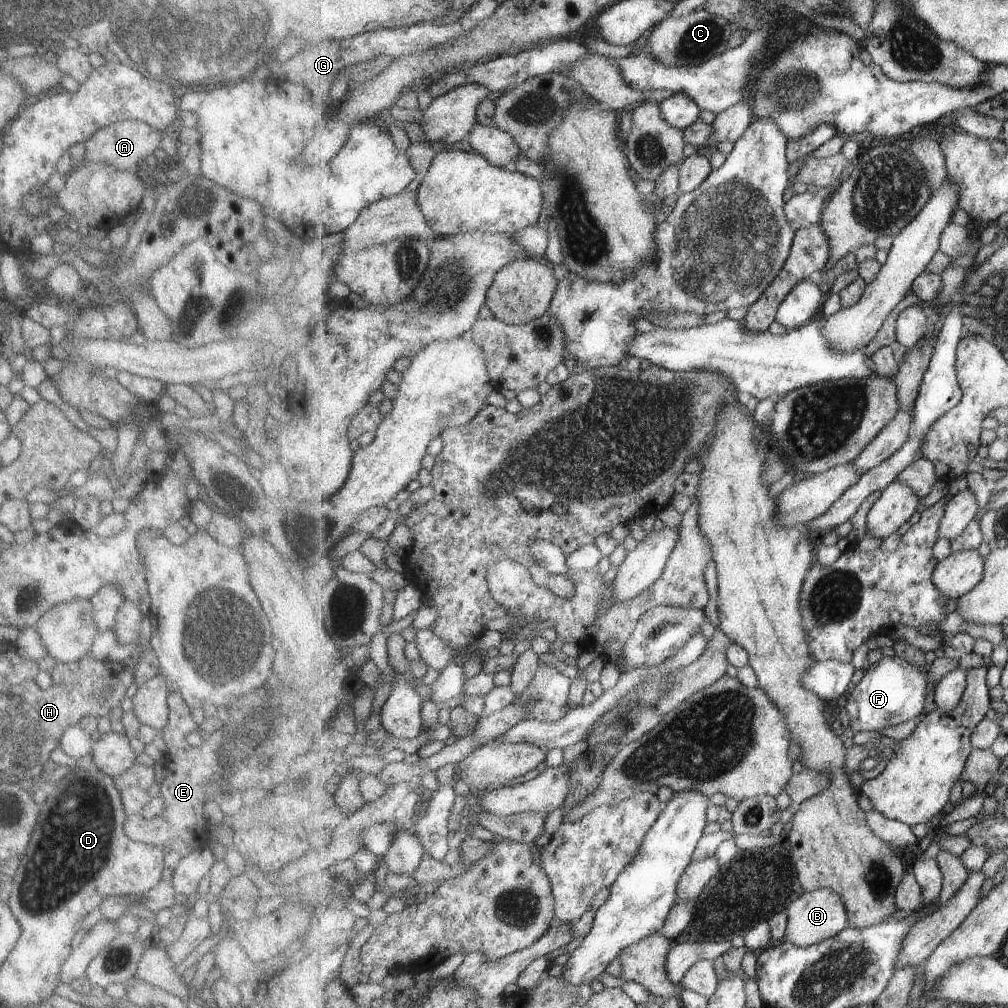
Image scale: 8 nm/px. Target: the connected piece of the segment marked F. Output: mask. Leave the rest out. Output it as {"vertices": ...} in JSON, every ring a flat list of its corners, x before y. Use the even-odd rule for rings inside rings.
{"vertices":[[895,655,883,656,879,662,868,666,845,704,853,733,868,731,876,736,887,727,922,718,927,708,927,673]]}

